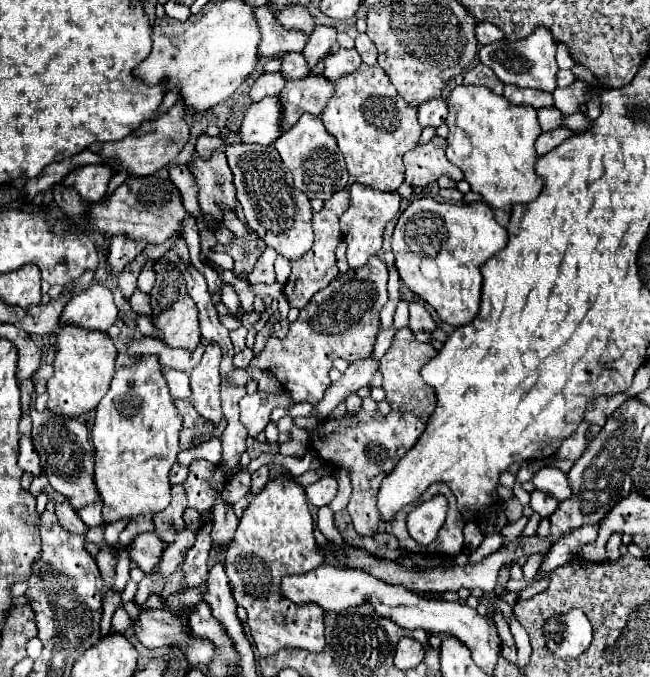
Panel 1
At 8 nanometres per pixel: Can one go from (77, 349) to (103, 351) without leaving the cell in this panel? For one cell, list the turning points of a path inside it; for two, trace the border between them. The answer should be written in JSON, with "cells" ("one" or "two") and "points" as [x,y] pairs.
{"cells":"one","points":[[92,344]]}

